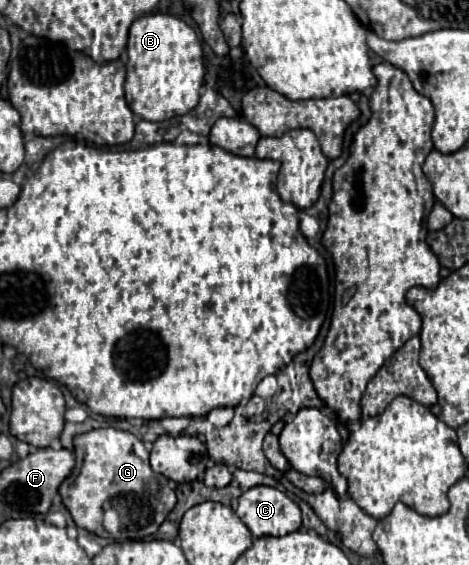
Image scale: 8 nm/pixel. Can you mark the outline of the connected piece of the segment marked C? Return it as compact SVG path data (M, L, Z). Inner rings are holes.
M265 485L245 491L235 513L253 537L287 535L301 529L299 507L285 493Z

